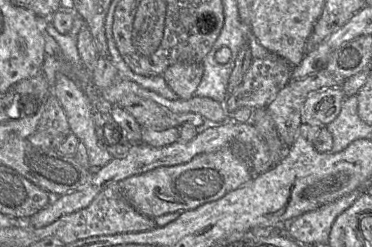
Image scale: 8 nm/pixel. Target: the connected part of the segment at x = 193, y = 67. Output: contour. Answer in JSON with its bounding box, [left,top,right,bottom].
[163,63,204,100]

